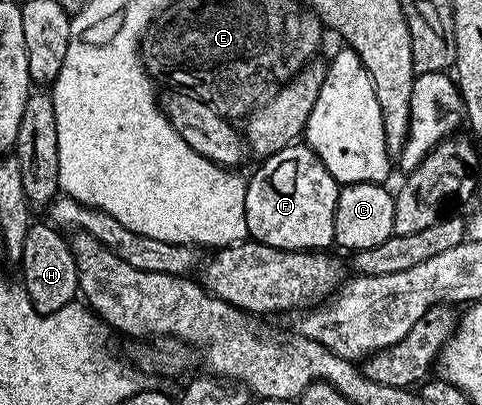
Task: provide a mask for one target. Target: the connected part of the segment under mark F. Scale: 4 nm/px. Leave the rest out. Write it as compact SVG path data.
M293 144L274 152L259 163L260 167L247 179L246 228L248 238L279 250L327 251L335 243L334 208L338 204L341 183L330 176L322 160L307 144Z

